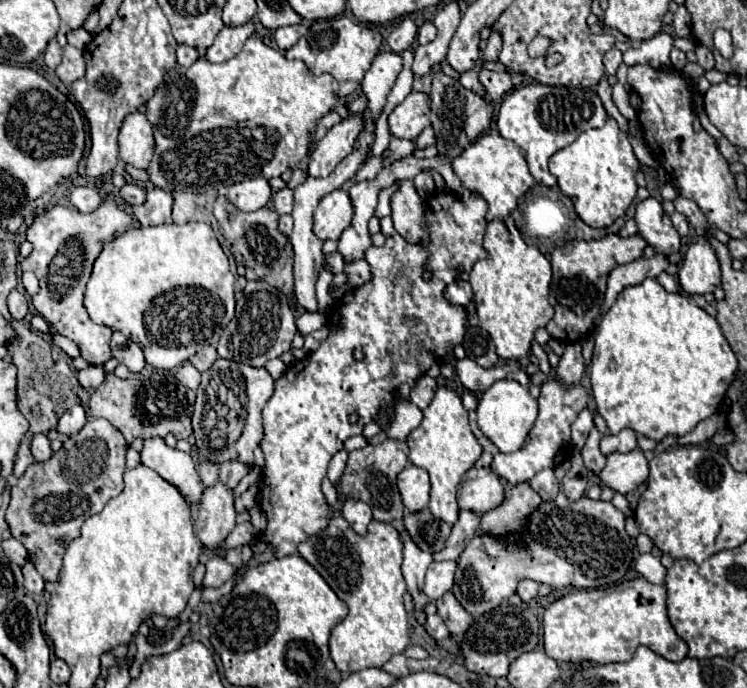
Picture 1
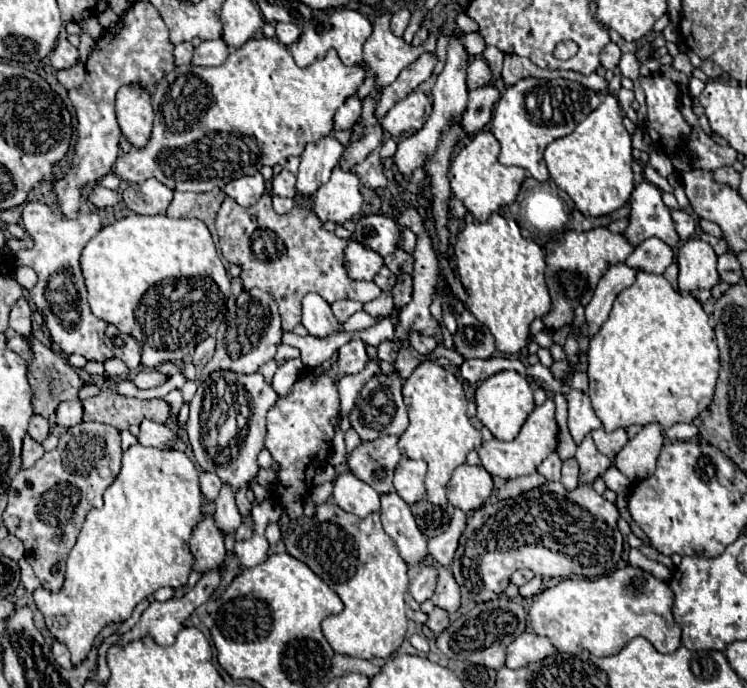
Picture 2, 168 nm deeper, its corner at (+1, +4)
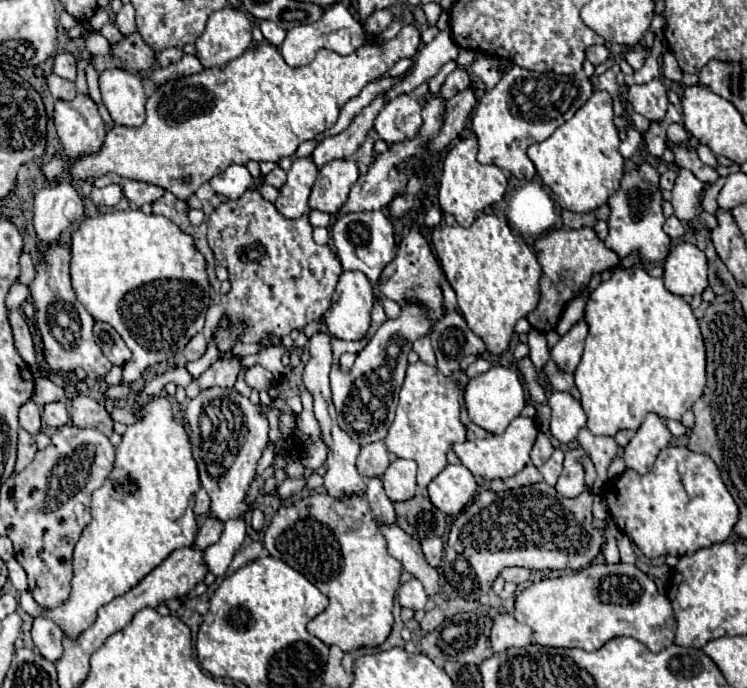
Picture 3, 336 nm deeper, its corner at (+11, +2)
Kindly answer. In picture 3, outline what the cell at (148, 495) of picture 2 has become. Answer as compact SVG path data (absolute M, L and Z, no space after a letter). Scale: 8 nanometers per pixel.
M150 397L142 405L140 419L126 429L122 443L116 449L116 463L102 487L92 493L92 521L84 529L80 541L74 549L74 579L70 599L56 609L40 607L28 591L20 595L20 607L32 615L44 615L52 619L68 637L78 637L96 621L96 613L102 605L110 603L114 597L130 591L140 579L144 579L154 567L158 567L172 551L190 547L196 539L196 519L192 513L192 499L200 489L198 467L192 457L192 445L184 423L180 423L174 413L168 397Z

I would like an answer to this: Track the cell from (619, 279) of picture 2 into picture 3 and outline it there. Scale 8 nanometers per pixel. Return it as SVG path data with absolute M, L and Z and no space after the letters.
M584 319L580 323L576 323L570 333L566 333L552 349L550 349L550 357L556 363L556 367L560 371L566 373L574 373L580 357L582 357L582 347L584 347L584 339L588 335L588 327L584 323Z

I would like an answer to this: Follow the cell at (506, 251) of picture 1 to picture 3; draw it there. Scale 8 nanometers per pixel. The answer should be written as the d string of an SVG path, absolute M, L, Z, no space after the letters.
M480 213L468 229L440 223L432 231L432 245L446 279L456 291L458 305L470 329L486 343L490 353L504 353L510 345L516 321L534 311L540 299L538 281L542 267L538 265L532 247L508 225L502 225L496 215L486 213Z

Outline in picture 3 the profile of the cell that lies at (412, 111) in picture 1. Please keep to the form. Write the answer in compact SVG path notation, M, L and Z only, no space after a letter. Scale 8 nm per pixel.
M398 95L382 107L374 121L374 129L388 145L414 139L422 127L422 105L410 95Z

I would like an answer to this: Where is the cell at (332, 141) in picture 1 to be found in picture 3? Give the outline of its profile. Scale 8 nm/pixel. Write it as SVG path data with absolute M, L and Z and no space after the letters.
M310 157L292 161L292 167L288 171L288 181L280 187L280 195L274 203L276 209L286 219L298 219L310 211L308 197L316 181L316 173L318 169Z

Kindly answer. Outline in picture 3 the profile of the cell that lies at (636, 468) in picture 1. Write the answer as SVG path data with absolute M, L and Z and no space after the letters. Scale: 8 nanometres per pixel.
M650 413L642 427L636 431L634 439L624 449L626 467L638 471L640 475L648 473L658 457L658 453L672 441L672 433L666 427L666 419L656 413Z

